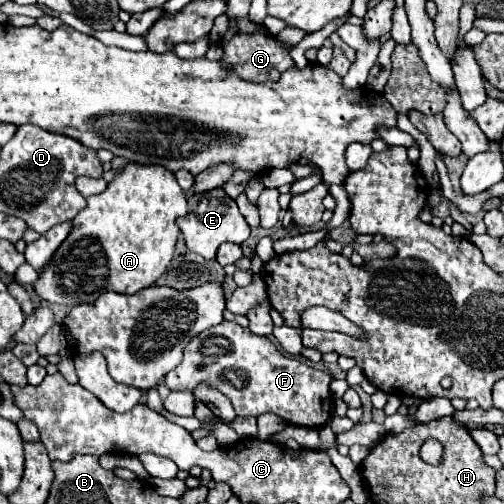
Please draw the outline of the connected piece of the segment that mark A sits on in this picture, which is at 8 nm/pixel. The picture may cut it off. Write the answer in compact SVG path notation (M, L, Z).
M126 163L126 167L110 181L106 191L92 195L86 201L88 205L74 217L68 241L60 245L52 265L48 265L48 269L44 269L40 279L34 283L38 295L48 303L80 305L96 301L106 291L132 295L144 287L152 287L172 261L176 239L180 235L176 219L188 213L186 193L178 185L174 173L162 165Z

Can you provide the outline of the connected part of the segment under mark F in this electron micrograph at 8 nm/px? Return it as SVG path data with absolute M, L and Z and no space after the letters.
M226 319L196 335L186 345L182 363L162 379L170 391L190 393L196 385L206 383L232 401L236 415L260 417L274 413L290 425L304 427L320 427L330 419L330 381L330 373L276 351L268 337L254 335L250 329Z

